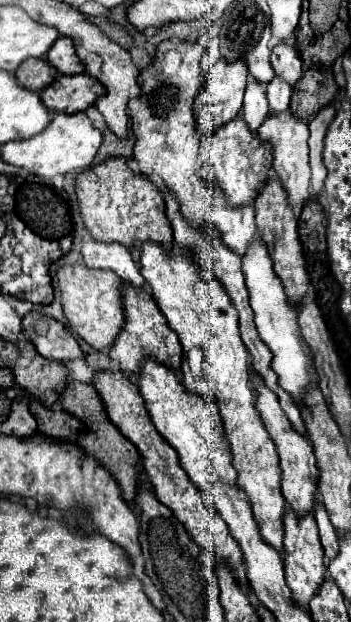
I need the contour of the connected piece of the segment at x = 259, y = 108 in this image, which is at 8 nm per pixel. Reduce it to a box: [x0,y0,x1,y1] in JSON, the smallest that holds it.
[241,78,269,136]

